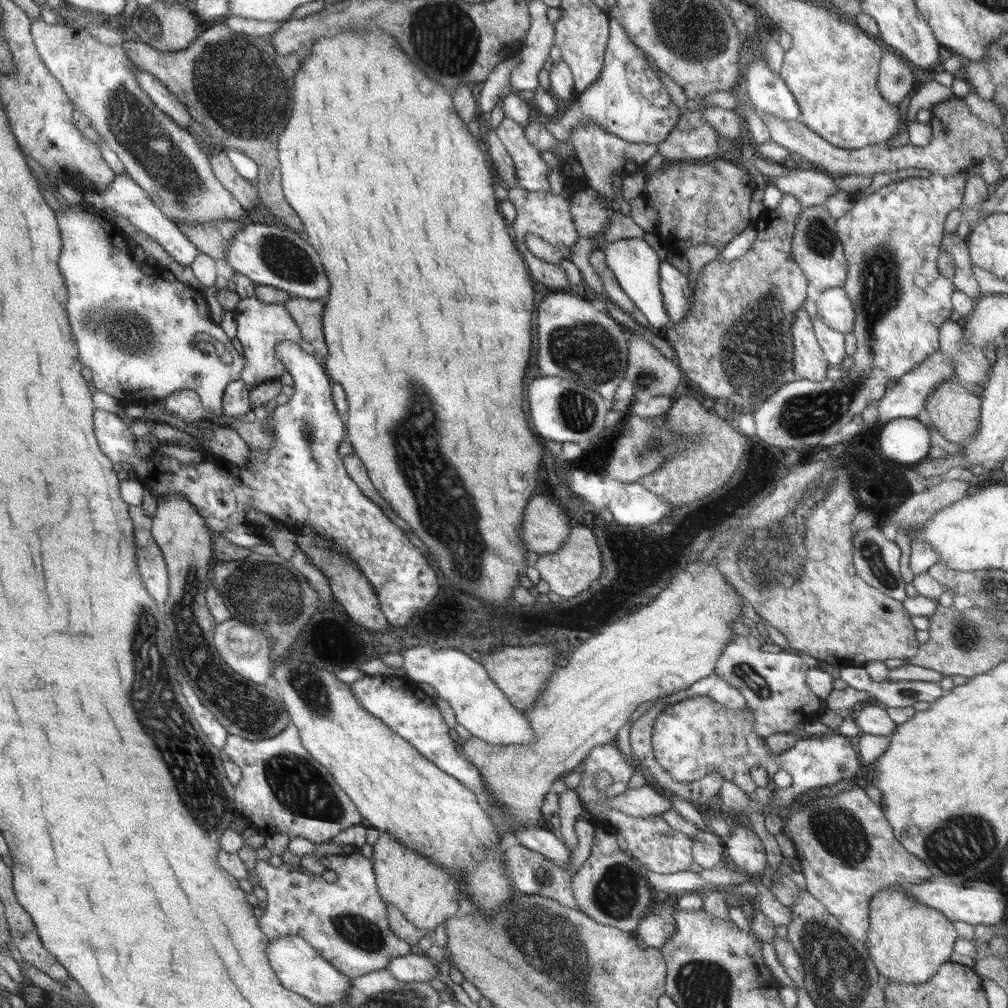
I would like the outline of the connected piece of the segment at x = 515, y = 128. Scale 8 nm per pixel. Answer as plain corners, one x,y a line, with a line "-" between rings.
504,117
495,130
504,143
516,167
518,187
530,192
548,192
548,164
540,158
540,148
526,138
525,127
512,118

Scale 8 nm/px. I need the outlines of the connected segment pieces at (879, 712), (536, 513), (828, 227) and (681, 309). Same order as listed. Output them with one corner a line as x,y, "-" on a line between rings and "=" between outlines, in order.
879,704
856,707
852,719
860,726
862,732
874,736
889,737
898,726
=
536,495
526,505
518,538
522,546
540,555
554,553
566,543
570,535
570,517
564,506
547,495
=
824,205
805,207
797,221
797,230
793,236
794,260
814,284
815,294
829,288
844,286
849,272
849,263
845,257
844,244
837,234
837,219
830,216
=
666,259
660,262
659,267
660,275
660,291
662,291
665,308
670,316
670,325
679,324
685,320
683,317
686,315
690,304
690,299
693,301
694,289
690,289
690,281
686,274
680,272

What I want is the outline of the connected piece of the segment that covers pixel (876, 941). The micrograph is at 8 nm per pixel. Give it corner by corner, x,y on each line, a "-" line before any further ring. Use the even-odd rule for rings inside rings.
894,884
874,896
869,909
869,936
865,947
878,972
900,984
926,984
950,961
957,933
950,920
930,906
906,896
906,884

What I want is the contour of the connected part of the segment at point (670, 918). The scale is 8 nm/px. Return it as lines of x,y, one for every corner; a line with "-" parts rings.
675,904
655,907
650,914
640,920
635,935
648,947
662,948
676,930
676,910

